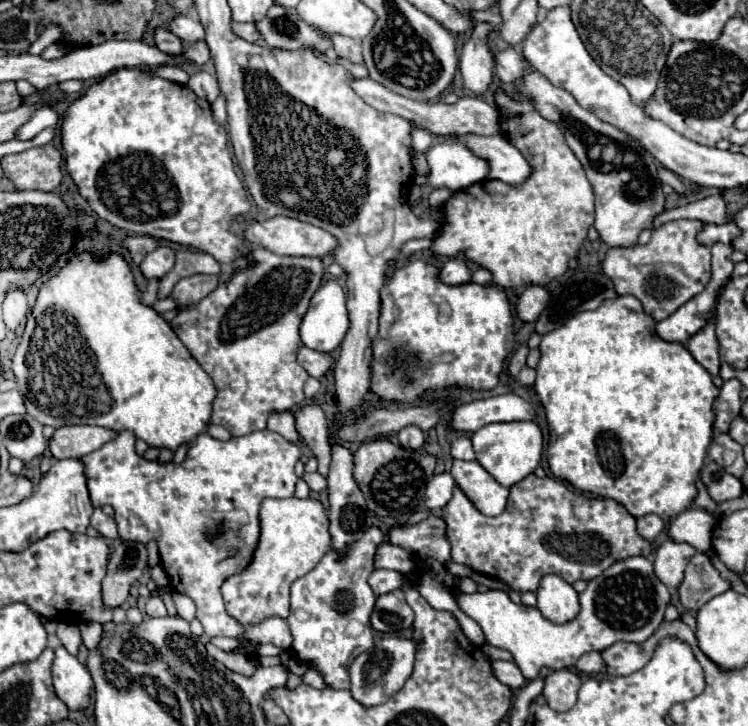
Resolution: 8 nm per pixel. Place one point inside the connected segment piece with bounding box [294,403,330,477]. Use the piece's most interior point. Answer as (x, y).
(311, 423)

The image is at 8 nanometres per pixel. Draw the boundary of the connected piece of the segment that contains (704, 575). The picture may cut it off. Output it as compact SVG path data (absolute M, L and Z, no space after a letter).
M696 553L686 567L686 577L678 587L678 595L684 609L698 611L712 597L722 595L728 589L732 589L730 581L720 577L704 553Z

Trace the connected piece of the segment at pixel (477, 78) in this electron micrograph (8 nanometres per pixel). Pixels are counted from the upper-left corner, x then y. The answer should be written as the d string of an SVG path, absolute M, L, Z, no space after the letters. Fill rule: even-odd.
M488 23L476 25L470 39L464 43L462 57L460 57L460 75L464 87L480 97L486 93L492 81L494 69L494 55L492 55L492 41L490 41L492 27Z

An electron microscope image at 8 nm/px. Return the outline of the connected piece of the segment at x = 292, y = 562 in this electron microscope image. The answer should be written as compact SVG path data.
M264 499L260 509L262 533L254 561L222 585L222 597L228 613L240 623L260 623L266 617L288 617L290 585L312 571L316 563L332 549L328 531L330 519L318 499Z

